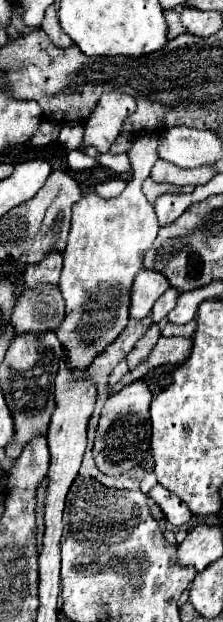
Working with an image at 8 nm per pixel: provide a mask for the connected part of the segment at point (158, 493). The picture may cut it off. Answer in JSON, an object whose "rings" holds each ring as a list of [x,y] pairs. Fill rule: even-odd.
{"rings":[[[161,484],[153,486],[147,496],[153,498],[161,506],[165,518],[173,526],[183,526],[183,524],[189,524],[191,522],[191,512],[189,512],[187,504],[181,502],[177,496],[173,496],[173,492],[169,492],[167,488],[163,488]]]}

